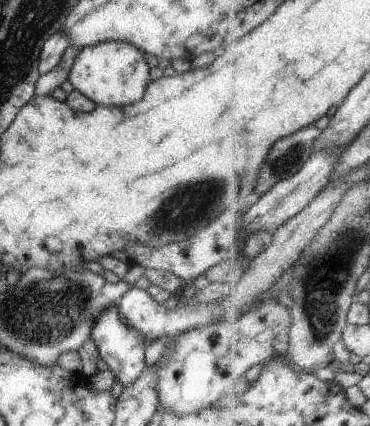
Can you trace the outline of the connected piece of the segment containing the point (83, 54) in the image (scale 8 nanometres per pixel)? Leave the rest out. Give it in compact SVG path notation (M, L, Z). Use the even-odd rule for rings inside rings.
M108 40L82 46L70 66L67 79L74 90L95 105L120 107L138 101L150 81L144 54L131 43Z

